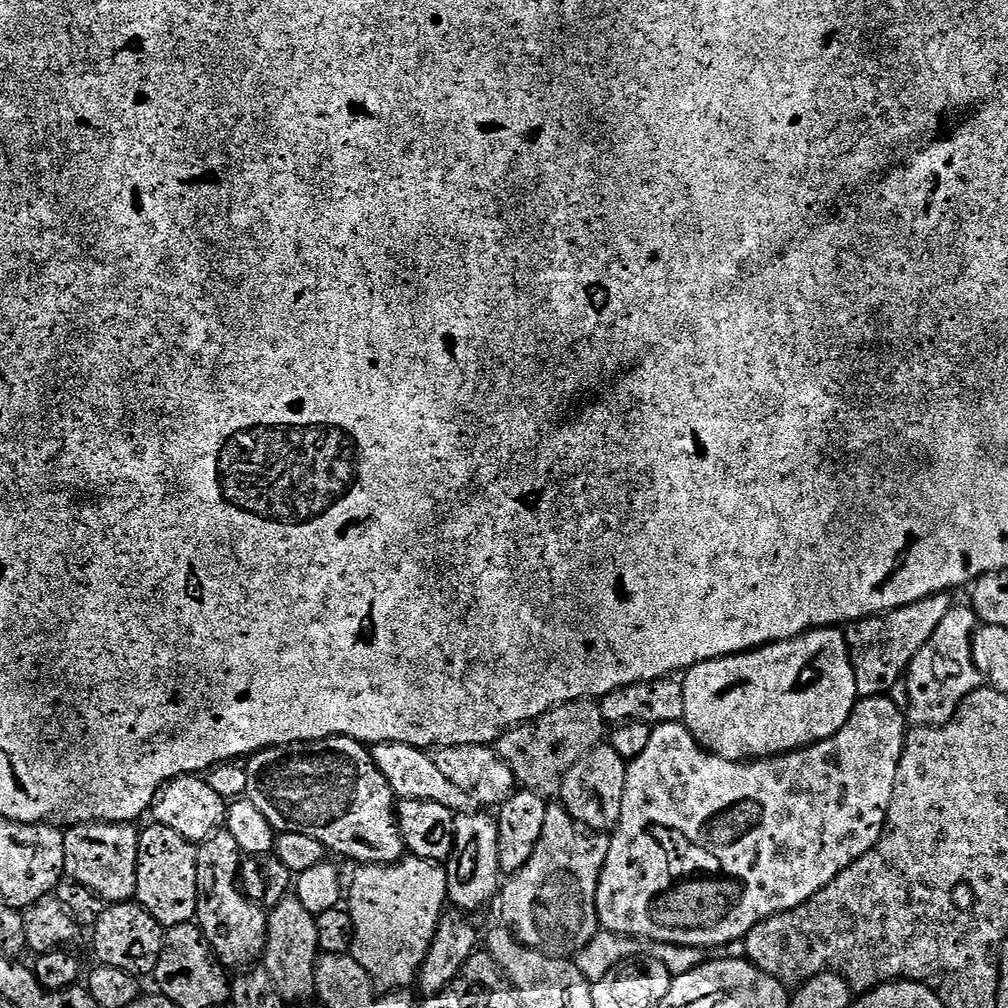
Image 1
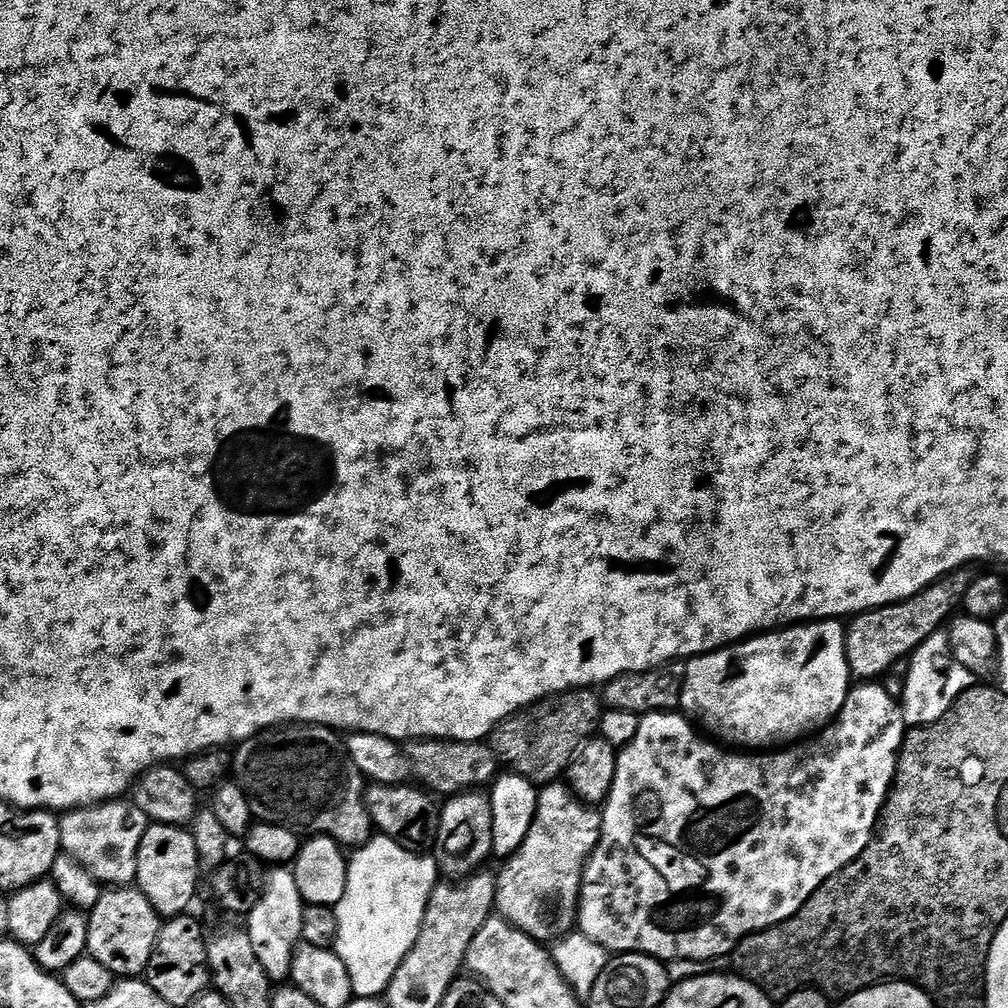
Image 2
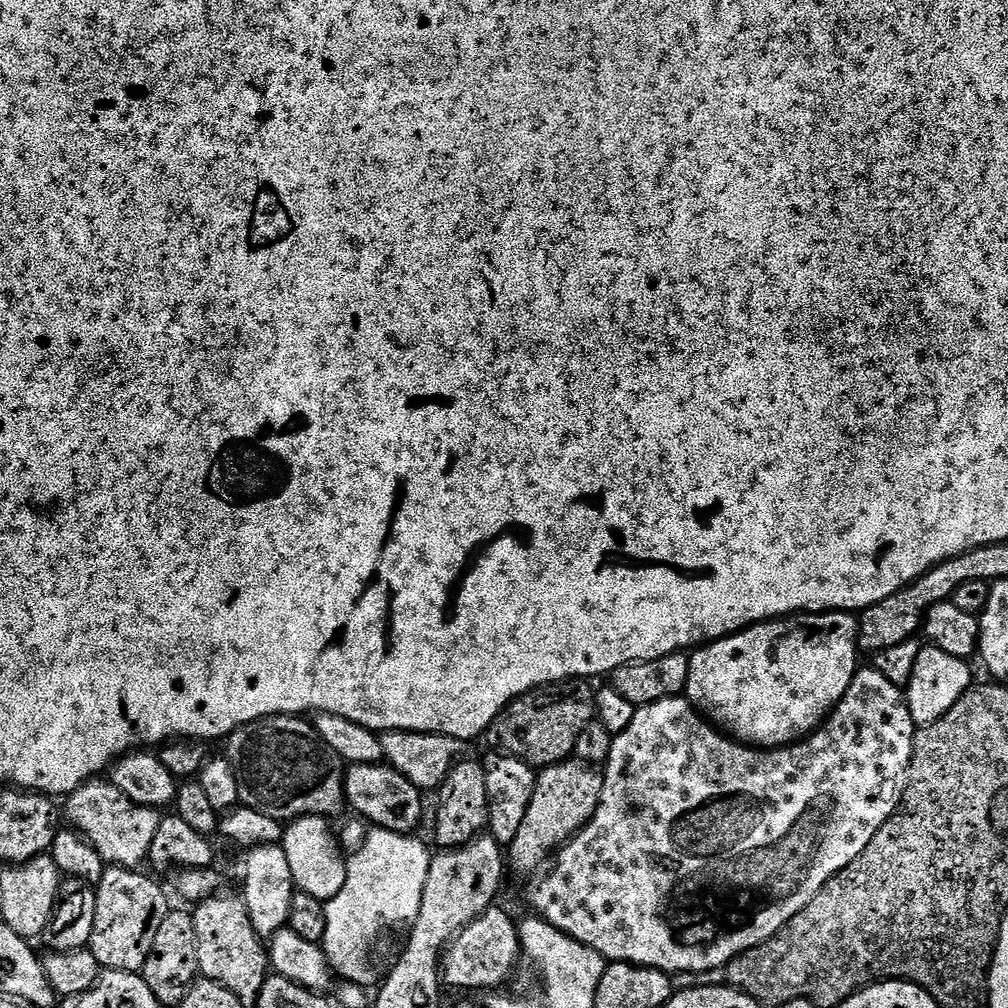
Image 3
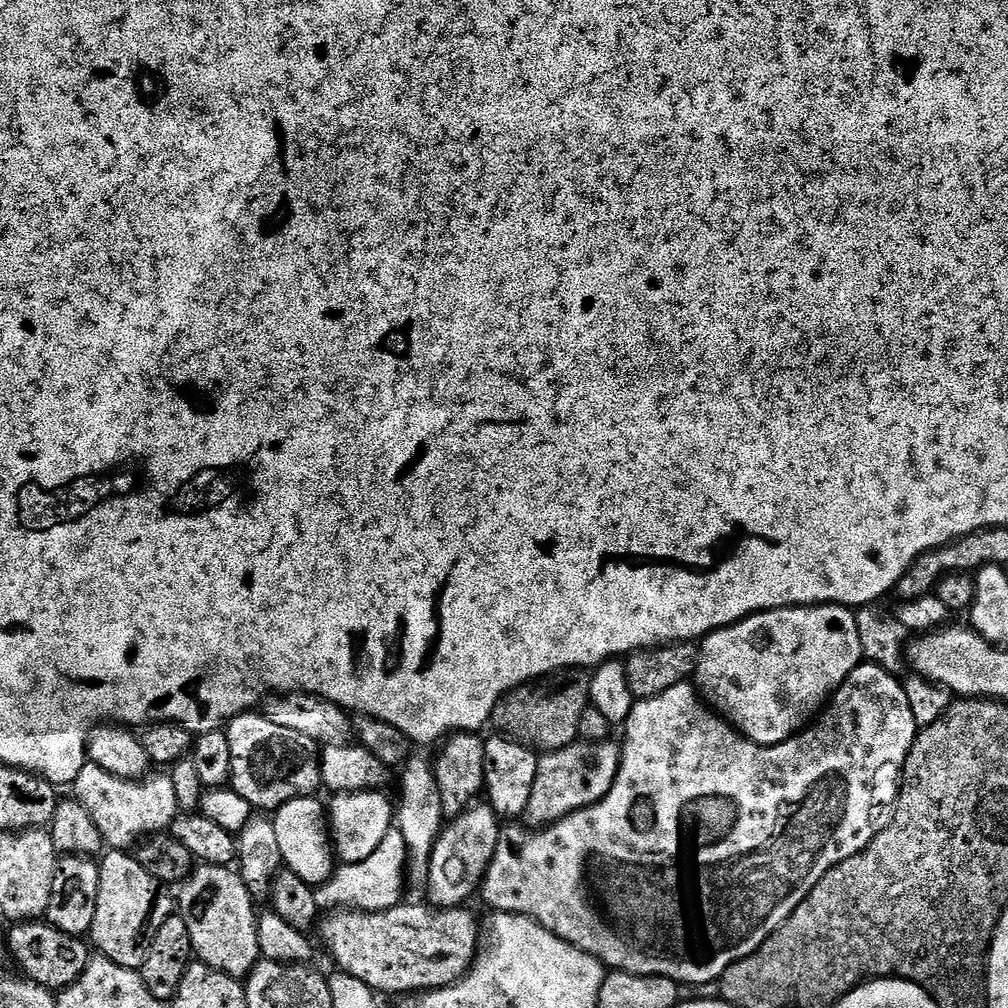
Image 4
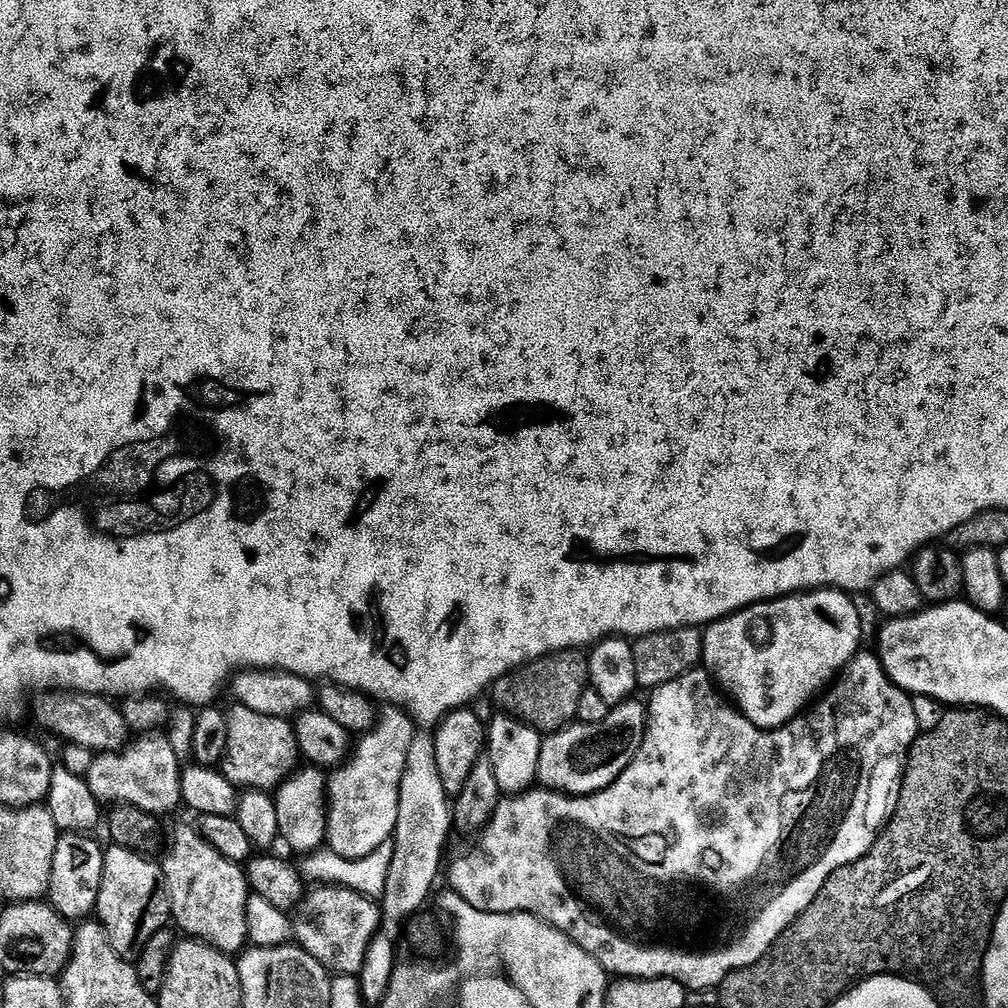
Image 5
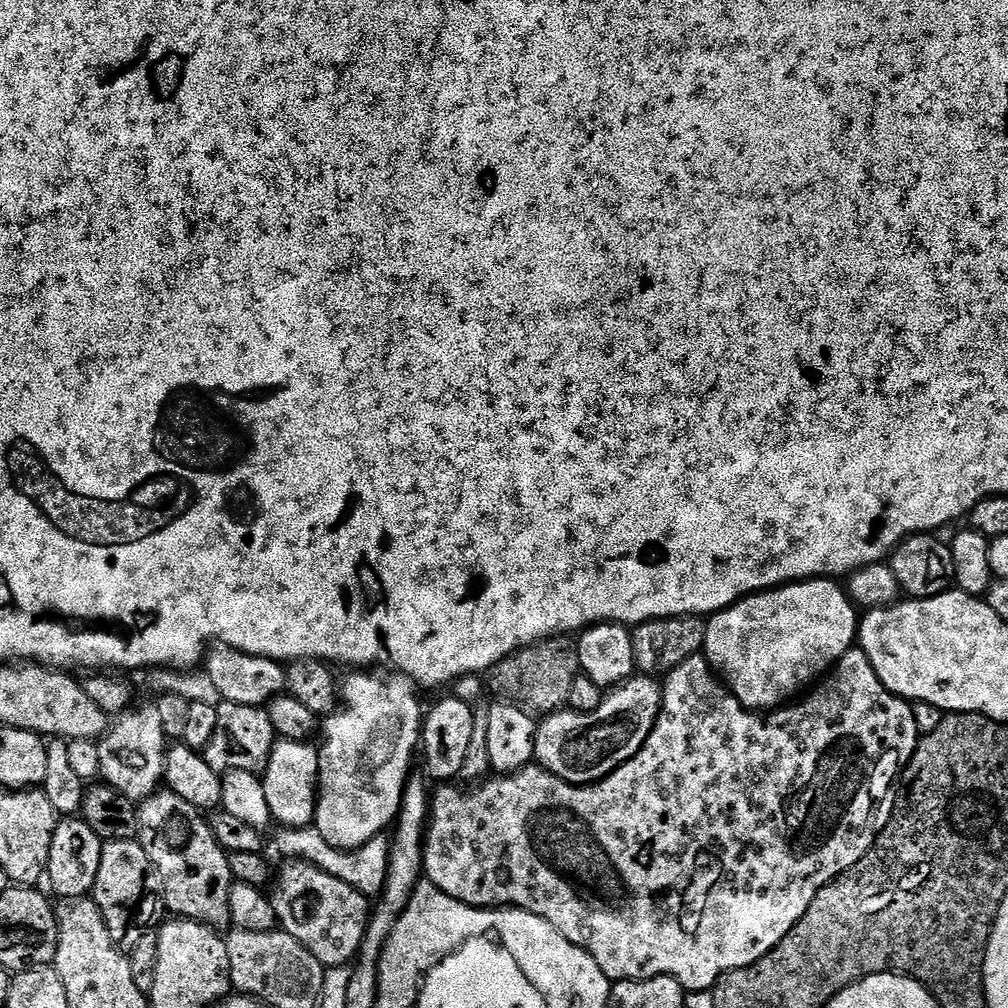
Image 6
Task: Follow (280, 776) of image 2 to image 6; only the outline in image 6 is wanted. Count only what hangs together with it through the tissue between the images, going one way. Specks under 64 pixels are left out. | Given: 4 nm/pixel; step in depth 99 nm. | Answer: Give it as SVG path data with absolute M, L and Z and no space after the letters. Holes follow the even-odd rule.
M226 700L217 703L216 709L218 727L214 729L214 738L210 738L202 753L210 770L221 774L234 770L263 773L268 767L268 759L278 739L274 726L270 722L267 707L238 706Z

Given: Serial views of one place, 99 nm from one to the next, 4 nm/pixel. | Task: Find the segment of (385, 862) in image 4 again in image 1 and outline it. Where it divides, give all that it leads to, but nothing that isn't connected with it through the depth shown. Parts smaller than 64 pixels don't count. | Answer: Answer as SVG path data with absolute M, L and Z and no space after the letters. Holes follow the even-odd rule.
M404 858L395 864L366 864L355 869L357 872L352 880L352 889L346 892L346 908L351 913L355 928L354 955L377 985L385 984L388 987L385 989L400 990L403 984L411 980L413 983L417 979L420 965L449 903L449 873L440 868L443 867L431 860Z

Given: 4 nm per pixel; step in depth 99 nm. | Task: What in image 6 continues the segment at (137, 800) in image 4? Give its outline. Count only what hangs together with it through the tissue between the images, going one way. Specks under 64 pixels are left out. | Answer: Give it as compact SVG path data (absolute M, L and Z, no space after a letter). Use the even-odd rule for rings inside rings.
M149 702L141 708L136 706L123 713L104 733L99 746L99 779L103 783L109 784L133 802L143 802L156 795L164 779L166 737L162 730L162 717L155 703Z

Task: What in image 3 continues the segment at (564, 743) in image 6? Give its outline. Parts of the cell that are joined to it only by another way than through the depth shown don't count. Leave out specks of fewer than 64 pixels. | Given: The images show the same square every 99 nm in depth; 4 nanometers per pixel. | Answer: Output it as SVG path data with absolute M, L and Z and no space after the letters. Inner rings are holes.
M569 758L563 764L550 766L537 775L526 818L510 845L511 871L513 868L516 872L539 873L544 863L547 865L580 829L592 821L604 789L604 776L596 772L599 771L595 767Z

